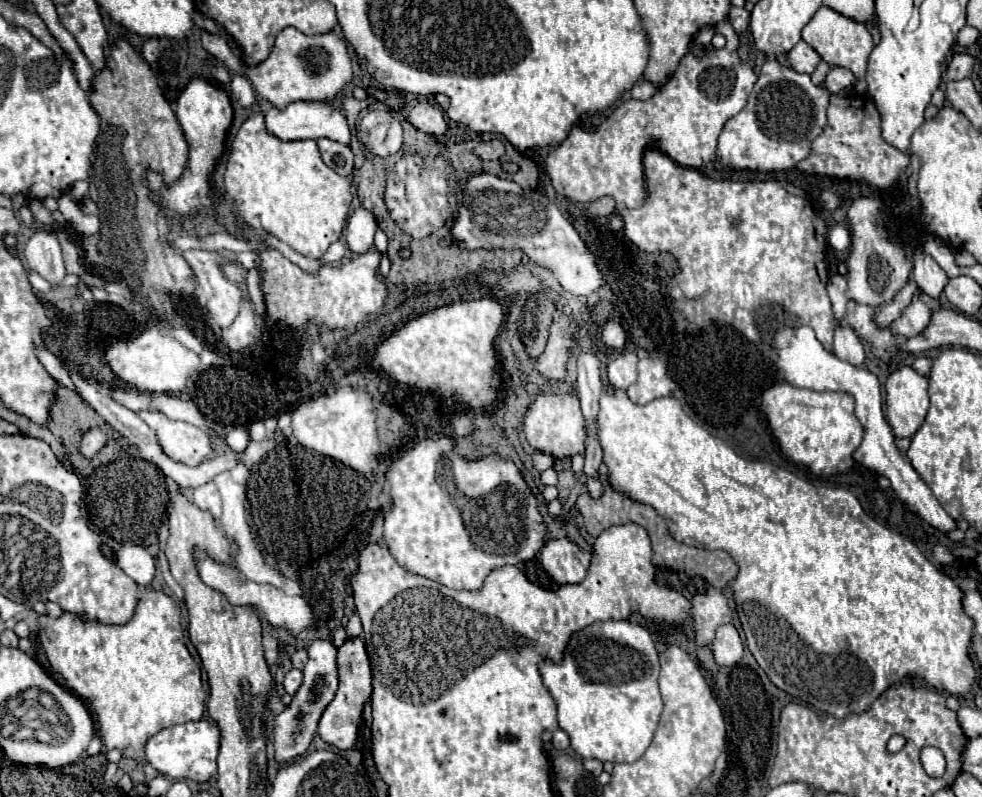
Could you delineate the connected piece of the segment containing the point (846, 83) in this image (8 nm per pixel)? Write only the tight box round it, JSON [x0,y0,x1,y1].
[825,67,855,93]

